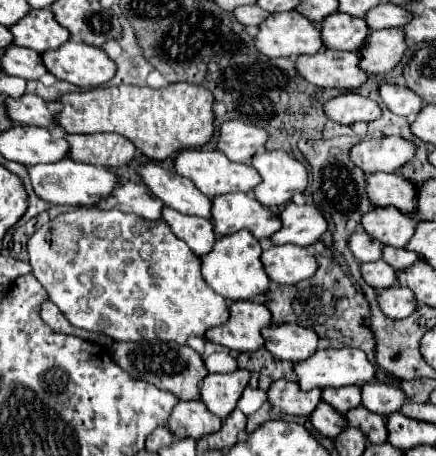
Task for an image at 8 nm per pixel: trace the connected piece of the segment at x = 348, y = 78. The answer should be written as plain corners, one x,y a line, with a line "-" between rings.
318,51
314,55
300,55
296,59
298,73
316,87
358,89
368,75
360,69
360,57
352,51

